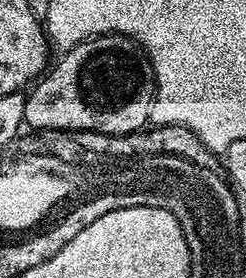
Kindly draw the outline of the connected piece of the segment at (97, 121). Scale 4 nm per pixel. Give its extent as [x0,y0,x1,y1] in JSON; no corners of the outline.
[25,35,155,135]

